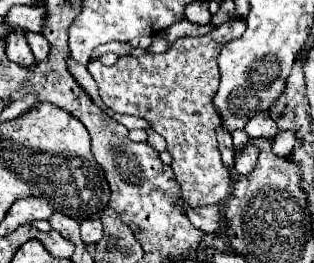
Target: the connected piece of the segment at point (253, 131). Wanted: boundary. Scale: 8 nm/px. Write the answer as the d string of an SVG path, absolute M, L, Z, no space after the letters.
M260 111L254 113L248 123L244 125L244 131L248 133L248 137L272 137L278 133L278 127L274 123L274 119L270 117L270 111Z

